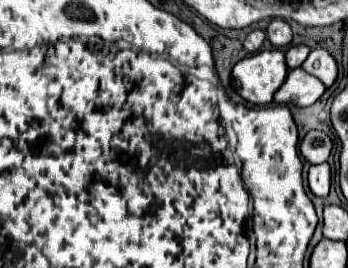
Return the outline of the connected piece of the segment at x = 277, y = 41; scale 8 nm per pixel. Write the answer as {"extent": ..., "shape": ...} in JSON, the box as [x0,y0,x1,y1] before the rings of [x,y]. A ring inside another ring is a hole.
{"extent":[267,18,293,48],"shape":[[[281,18],[271,20],[269,26],[267,26],[267,38],[269,38],[269,42],[271,42],[273,46],[277,46],[277,48],[289,46],[291,40],[293,40],[291,26],[289,26],[285,20],[281,20]]]}

